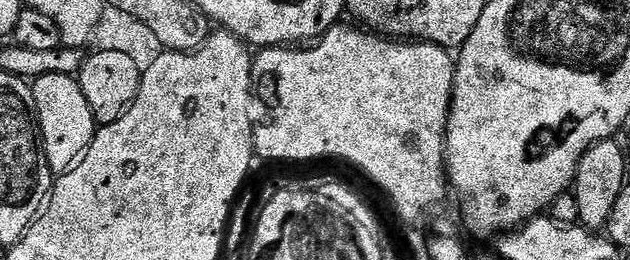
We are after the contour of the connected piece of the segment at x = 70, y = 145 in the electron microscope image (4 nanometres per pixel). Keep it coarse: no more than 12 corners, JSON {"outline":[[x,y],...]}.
{"outline":[[79,80],[31,82],[53,174],[75,169],[97,123]]}

